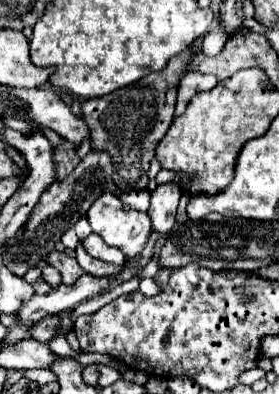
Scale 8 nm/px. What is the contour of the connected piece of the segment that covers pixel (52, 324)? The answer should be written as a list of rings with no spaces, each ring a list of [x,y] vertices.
[[[47,316],[45,320],[41,320],[39,324],[35,324],[35,326],[31,328],[31,334],[33,334],[35,340],[49,342],[51,336],[59,332],[59,326],[61,326],[61,322],[59,322],[57,316]]]

